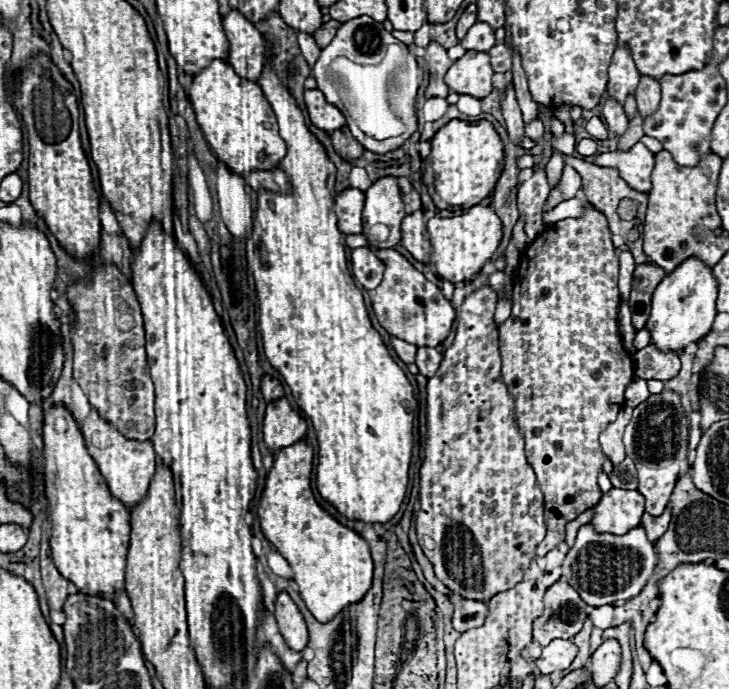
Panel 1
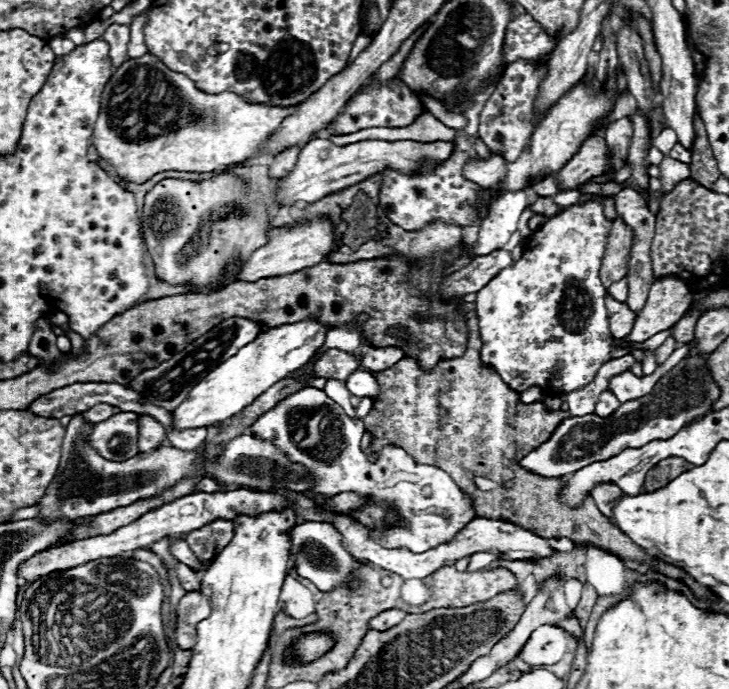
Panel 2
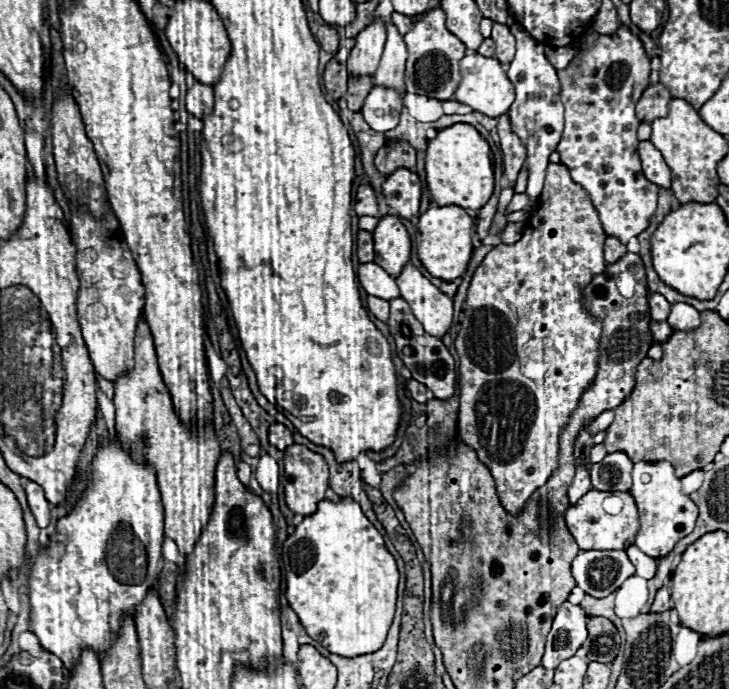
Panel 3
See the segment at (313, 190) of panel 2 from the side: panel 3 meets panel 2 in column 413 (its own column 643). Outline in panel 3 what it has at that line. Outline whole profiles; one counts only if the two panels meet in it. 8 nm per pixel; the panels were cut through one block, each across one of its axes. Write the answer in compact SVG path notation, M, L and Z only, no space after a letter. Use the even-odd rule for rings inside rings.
M642 140L638 152L640 152L640 158L642 158L644 176L646 176L650 182L654 182L656 186L670 188L672 172L670 172L670 168L666 166L662 154L652 146L652 142L650 142L650 140Z

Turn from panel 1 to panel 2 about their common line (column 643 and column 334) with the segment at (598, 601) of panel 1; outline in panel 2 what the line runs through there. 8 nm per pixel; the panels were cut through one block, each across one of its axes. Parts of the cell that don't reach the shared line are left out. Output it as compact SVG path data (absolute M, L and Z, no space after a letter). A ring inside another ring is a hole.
M310 522L296 524L290 530L290 544L292 544L290 554L294 556L296 572L302 578L310 580L318 590L330 592L336 586L342 586L344 582L348 582L350 588L360 586L358 580L348 580L348 576L358 570L360 562L354 560L354 556L350 556L350 552L346 552L346 548L342 544L342 534L332 524L310 524Z

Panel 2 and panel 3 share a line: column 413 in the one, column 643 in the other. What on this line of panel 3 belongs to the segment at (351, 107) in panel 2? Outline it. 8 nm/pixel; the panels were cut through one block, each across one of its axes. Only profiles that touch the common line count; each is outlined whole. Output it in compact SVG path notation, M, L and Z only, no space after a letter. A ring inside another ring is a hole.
M650 84L644 92L642 98L636 104L636 116L640 118L640 122L654 122L656 118L664 118L668 114L668 104L672 100L670 90L662 84Z

